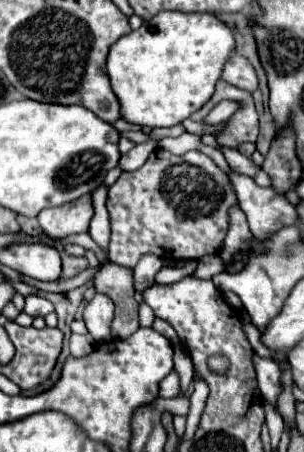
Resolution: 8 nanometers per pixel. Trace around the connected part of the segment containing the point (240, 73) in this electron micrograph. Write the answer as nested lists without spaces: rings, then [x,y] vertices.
[[[237,52],[225,62],[221,78],[241,90],[249,90],[249,92],[257,90],[257,74],[253,66],[247,62],[247,58],[243,58]]]

